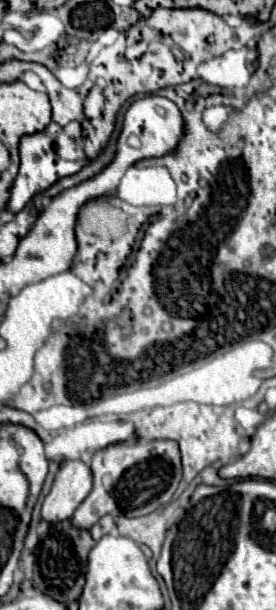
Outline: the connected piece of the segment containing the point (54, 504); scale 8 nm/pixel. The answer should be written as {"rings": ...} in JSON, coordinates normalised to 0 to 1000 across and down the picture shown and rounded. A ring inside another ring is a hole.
{"rings":[[[293,752],[236,756],[192,789],[178,811],[156,821],[156,851],[163,854],[236,854],[264,844],[286,825],[337,802],[337,775],[322,762]]]}

